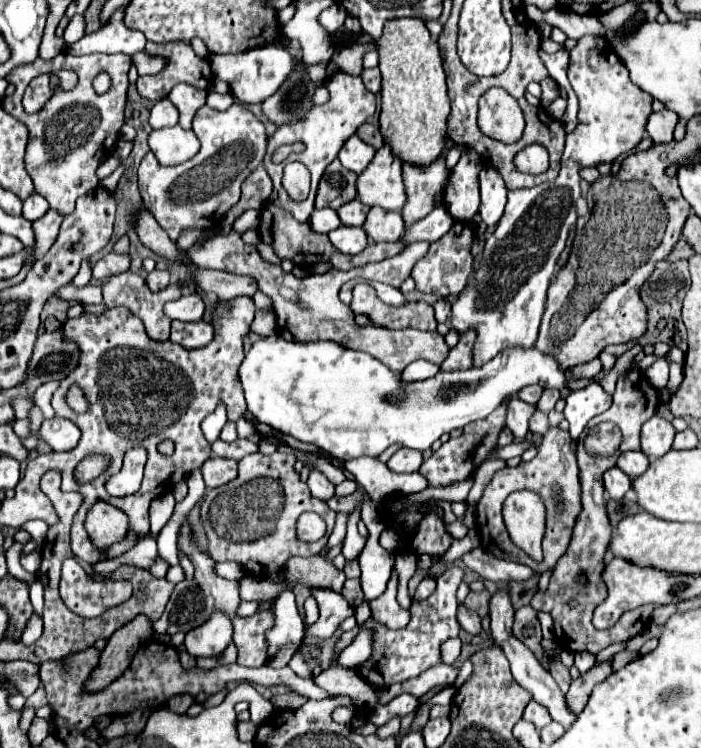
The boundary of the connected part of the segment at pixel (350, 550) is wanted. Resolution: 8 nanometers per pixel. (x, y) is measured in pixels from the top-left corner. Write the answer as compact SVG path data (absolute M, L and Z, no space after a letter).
M356 507L356 511L350 515L350 521L348 521L348 535L344 539L344 549L342 549L342 555L346 559L358 559L360 557L360 551L362 551L362 537L358 533L358 523L360 523L360 509Z

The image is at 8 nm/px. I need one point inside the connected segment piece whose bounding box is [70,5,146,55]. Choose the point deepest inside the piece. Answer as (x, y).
(112, 38)

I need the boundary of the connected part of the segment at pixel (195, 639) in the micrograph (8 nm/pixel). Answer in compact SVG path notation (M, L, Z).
M214 611L204 625L188 631L186 651L194 657L216 657L232 641L232 631L232 619L226 613Z

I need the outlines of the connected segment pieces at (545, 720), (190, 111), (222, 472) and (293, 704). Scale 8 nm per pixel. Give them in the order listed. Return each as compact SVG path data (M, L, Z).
M530 701L530 703L528 703L522 719L532 721L532 723L536 725L536 729L542 729L542 727L546 727L546 725L552 721L552 717L550 717L550 713L544 709L544 705L540 705L540 703L536 703L536 701Z
M180 83L170 91L168 99L180 111L180 127L182 129L192 129L192 117L206 103L206 93L208 91L202 91L194 85L188 85L188 83Z
M210 457L202 465L202 473L204 473L204 481L206 481L208 489L222 487L222 485L226 485L238 477L238 461L222 459L222 457Z
M284 693L284 695L274 695L270 699L270 703L276 707L276 709L298 709L302 707L304 703L308 701L308 697L304 695L298 695L298 693Z

